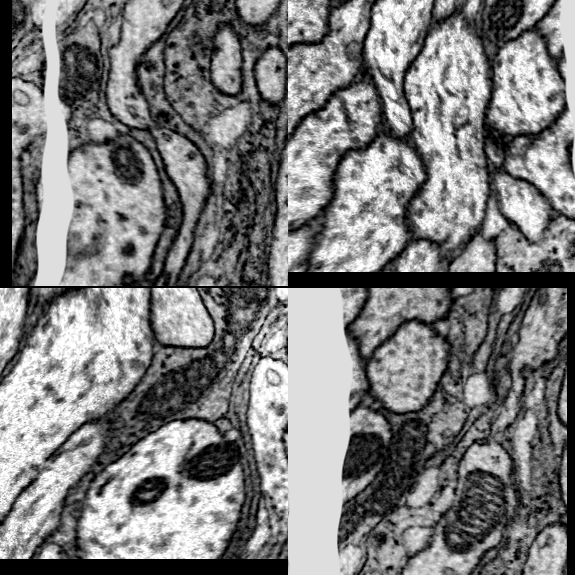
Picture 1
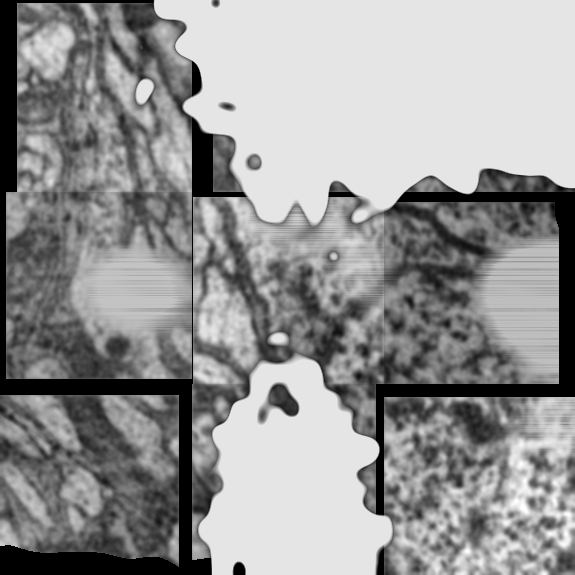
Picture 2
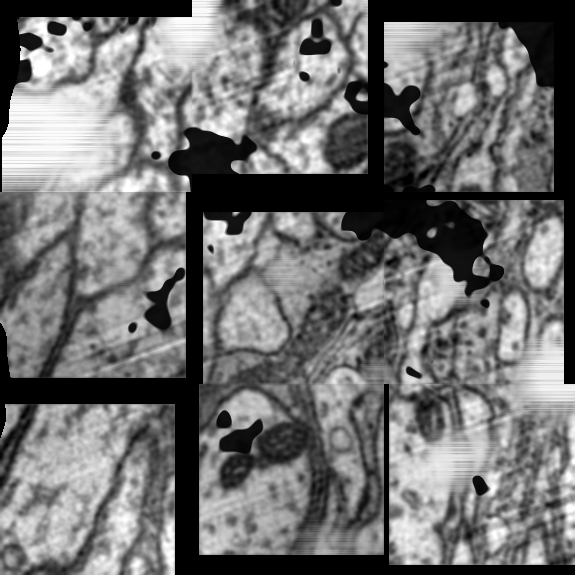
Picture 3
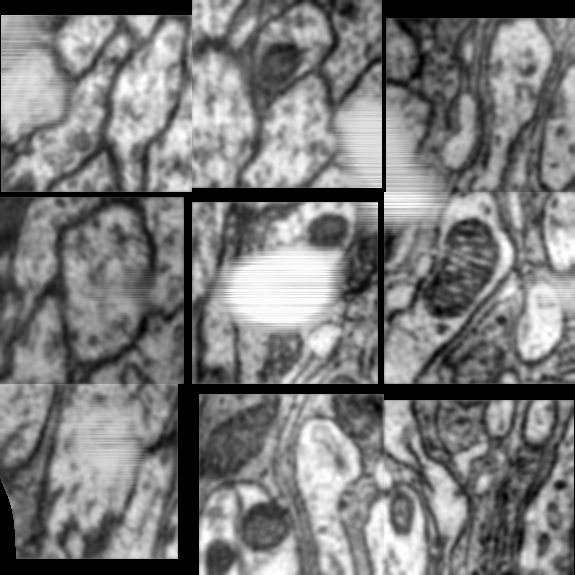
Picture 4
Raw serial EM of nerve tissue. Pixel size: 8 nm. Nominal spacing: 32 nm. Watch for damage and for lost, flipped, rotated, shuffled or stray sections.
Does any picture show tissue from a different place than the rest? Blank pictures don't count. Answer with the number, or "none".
2

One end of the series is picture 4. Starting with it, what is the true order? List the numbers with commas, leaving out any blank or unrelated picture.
4, 1, 3

